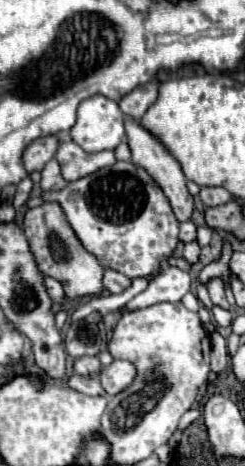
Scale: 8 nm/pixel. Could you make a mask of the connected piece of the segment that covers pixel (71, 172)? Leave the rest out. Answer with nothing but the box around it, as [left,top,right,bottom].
[56,142,116,182]

